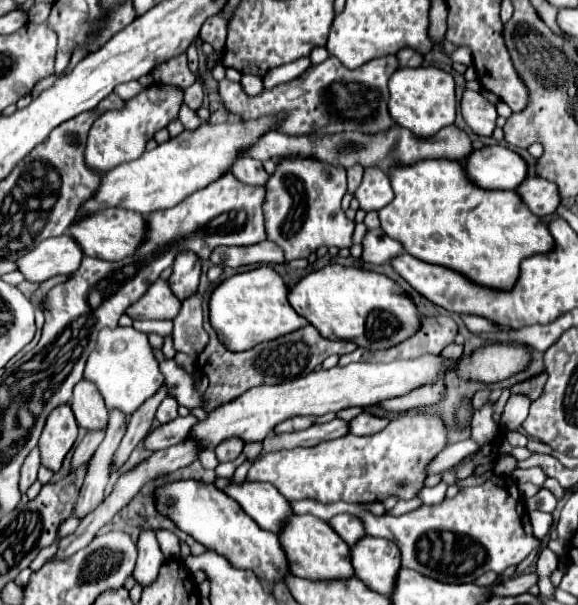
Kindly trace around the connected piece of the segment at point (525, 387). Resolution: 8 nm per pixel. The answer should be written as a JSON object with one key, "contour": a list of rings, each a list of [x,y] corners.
{"contour":[[[542,372],[538,376],[534,376],[534,378],[528,378],[528,380],[520,382],[520,384],[514,384],[512,392],[522,392],[522,394],[528,394],[532,400],[536,400],[542,394],[542,388],[544,388],[546,380],[548,380],[548,374]]]}

